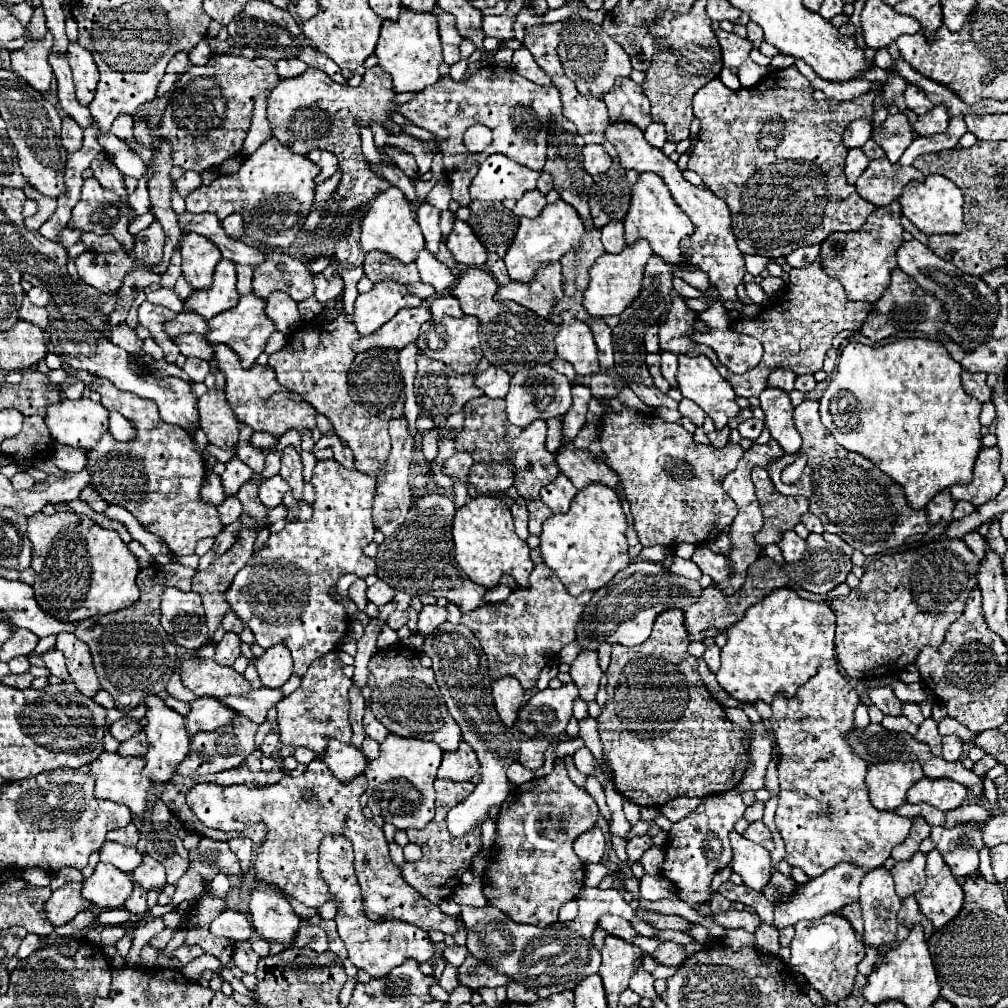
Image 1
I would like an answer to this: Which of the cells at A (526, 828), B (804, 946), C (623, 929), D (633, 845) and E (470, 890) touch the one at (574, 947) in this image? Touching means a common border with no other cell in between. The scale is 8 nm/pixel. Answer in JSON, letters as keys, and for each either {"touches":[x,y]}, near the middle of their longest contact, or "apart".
{"A":{"touches":[518,922]},"B":"apart","C":{"touches":[612,914]},"D":"apart","E":{"touches":[474,907]}}

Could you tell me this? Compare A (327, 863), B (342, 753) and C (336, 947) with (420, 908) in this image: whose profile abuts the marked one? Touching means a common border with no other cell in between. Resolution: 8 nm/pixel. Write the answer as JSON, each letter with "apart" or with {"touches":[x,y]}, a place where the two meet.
{"A":{"touches":[357,882]},"B":{"touches":[336,776]},"C":"apart"}

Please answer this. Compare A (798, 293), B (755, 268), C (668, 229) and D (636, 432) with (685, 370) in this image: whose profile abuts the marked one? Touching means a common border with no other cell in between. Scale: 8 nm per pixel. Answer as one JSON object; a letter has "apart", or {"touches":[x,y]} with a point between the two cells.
{"A":{"touches":[727,380]},"B":"apart","C":"apart","D":"apart"}

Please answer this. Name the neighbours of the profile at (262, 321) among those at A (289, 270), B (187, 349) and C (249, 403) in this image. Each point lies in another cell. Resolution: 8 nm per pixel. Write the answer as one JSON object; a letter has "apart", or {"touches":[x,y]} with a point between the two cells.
{"A":{"touches":[258,296]},"B":{"touches":[208,342]},"C":{"touches":[237,355]}}

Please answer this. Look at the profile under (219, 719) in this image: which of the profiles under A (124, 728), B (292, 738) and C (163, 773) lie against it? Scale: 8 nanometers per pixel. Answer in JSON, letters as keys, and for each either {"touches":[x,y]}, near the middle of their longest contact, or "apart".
{"A":"apart","B":"apart","C":{"touches":[185,728]}}

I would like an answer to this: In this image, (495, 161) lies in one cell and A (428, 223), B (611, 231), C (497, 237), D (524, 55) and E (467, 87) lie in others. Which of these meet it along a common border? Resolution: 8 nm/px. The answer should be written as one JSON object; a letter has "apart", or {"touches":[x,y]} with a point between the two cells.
{"A":"apart","B":"apart","C":{"touches":[487,200]},"D":"apart","E":{"touches":[521,164]}}

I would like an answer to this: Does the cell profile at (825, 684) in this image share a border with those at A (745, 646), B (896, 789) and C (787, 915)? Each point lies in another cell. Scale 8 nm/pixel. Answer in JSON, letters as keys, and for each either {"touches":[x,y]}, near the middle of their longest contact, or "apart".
{"A":{"touches":[802,684]},"B":{"touches":[868,794]},"C":{"touches":[837,864]}}

